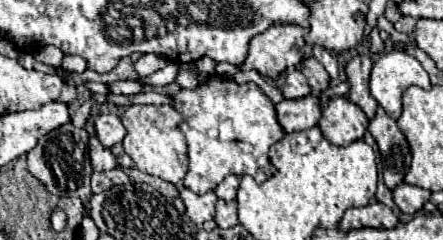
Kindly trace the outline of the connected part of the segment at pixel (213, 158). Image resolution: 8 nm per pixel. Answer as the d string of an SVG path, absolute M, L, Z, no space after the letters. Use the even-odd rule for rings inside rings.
M214 74L194 90L178 90L172 100L172 106L184 118L180 130L188 142L190 170L182 182L186 188L206 194L228 174L248 174L256 182L266 182L278 172L268 158L268 150L282 140L284 130L276 118L272 100L260 88L242 88L232 78Z

